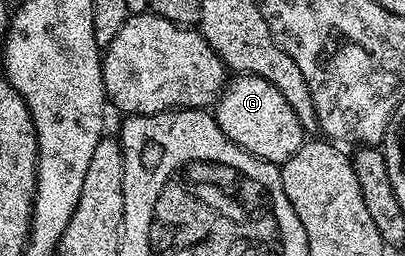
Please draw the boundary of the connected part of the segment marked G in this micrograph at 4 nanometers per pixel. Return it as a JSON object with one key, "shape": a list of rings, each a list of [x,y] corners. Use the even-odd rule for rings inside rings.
{"shape":[[[236,74],[215,100],[213,114],[221,133],[225,133],[229,141],[266,163],[282,165],[305,141],[305,132],[301,121],[297,121],[297,113],[293,113],[293,105],[263,77]]]}

